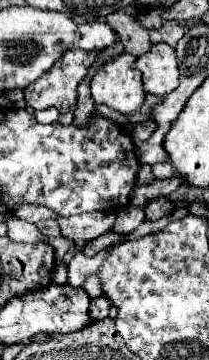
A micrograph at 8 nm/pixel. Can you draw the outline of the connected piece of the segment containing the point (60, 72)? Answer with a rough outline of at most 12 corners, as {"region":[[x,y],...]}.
{"region":[[65,51],[23,89],[29,109],[75,109],[75,89],[99,51]]}

